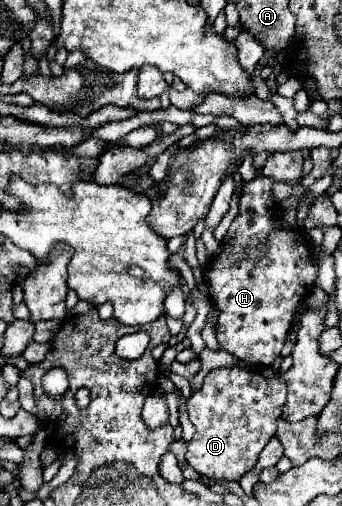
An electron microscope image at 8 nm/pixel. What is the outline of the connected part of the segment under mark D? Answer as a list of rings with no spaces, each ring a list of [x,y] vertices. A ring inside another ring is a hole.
[[[242,367],[210,371],[204,385],[190,397],[190,421],[196,433],[186,451],[188,465],[214,481],[240,481],[240,477],[256,465],[264,445],[276,435],[284,403],[286,381],[280,373],[264,377]]]

